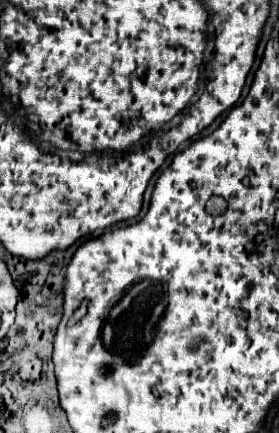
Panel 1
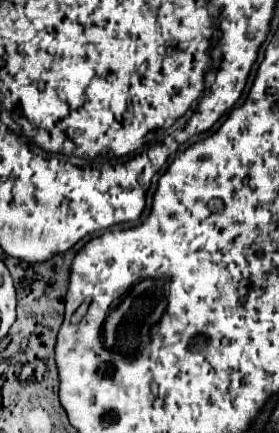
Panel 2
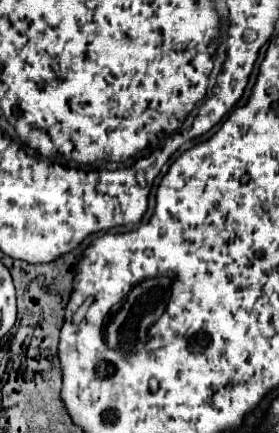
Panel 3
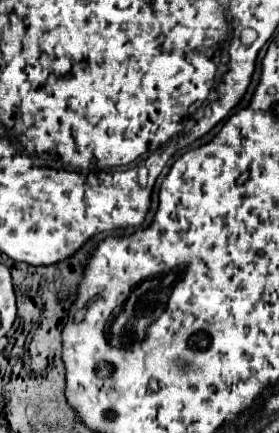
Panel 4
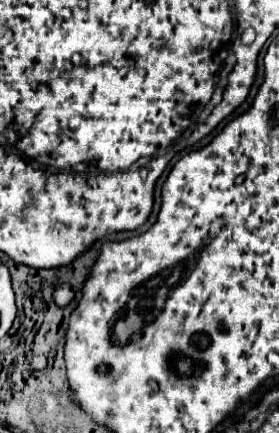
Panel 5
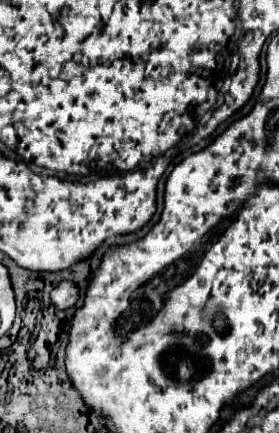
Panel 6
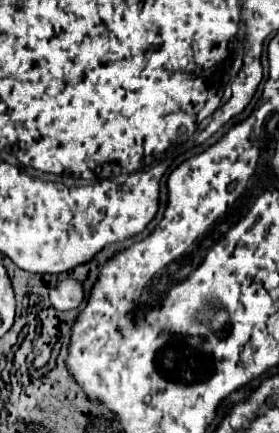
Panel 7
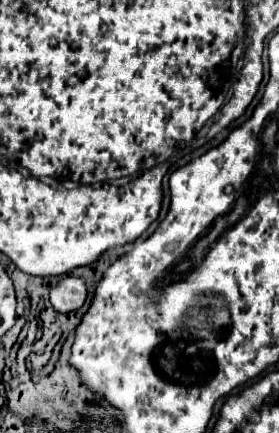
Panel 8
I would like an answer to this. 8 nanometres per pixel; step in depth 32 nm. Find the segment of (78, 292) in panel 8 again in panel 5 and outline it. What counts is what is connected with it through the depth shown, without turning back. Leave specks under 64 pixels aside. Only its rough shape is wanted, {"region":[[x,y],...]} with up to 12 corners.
{"region":[[68,284],[54,292],[54,300],[58,306],[66,306],[74,292]]}

